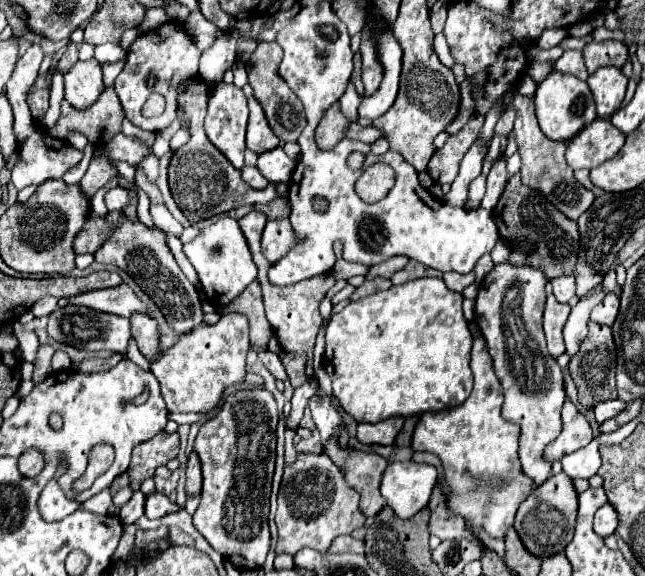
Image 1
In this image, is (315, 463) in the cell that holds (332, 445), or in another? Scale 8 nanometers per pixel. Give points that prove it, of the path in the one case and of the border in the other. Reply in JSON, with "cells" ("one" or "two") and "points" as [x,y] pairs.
{"cells":"two","points":[[323,453],[327,454],[332,459],[332,462],[342,471],[348,486],[351,486],[360,494],[360,510],[367,517]]}

